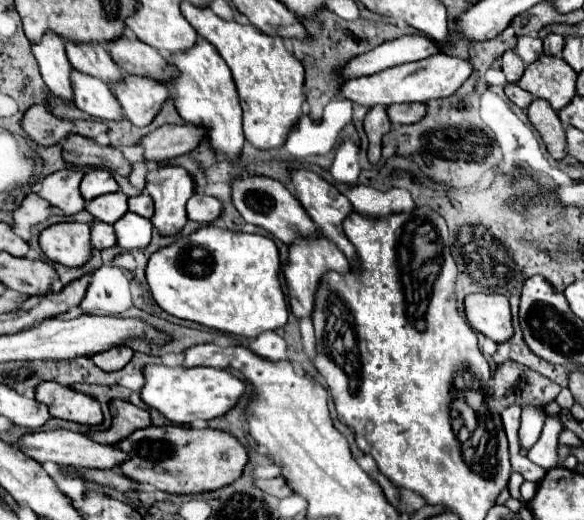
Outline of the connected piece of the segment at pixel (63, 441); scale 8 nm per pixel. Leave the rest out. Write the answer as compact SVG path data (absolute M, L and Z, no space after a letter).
M56 429L56 431L38 431L38 433L26 433L18 439L16 445L22 453L26 453L28 457L32 457L38 463L46 463L52 461L56 465L72 465L78 469L84 467L92 467L92 469L112 469L118 463L124 461L122 451L118 451L116 447L110 445L100 445L96 441L92 441L90 437L82 435L82 433L74 433L74 431L66 431L66 429Z

